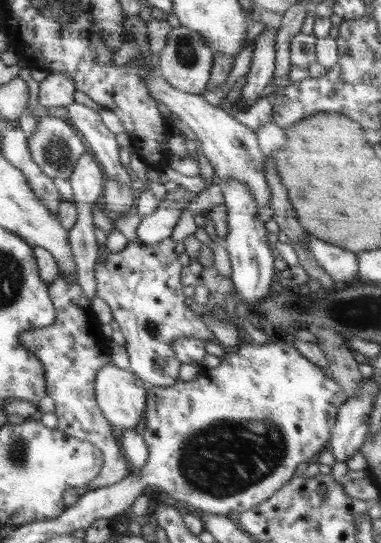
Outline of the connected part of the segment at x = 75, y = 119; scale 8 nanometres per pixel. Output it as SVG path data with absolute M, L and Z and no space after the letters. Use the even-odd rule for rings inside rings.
M74 102L62 113L83 137L88 151L102 164L106 178L132 190L132 180L120 162L121 147L115 139L116 135L102 122L100 113L95 111L94 106Z

